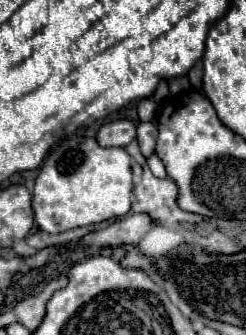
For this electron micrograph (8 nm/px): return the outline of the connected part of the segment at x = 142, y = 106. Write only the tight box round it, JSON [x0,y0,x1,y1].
[138,97,156,121]

